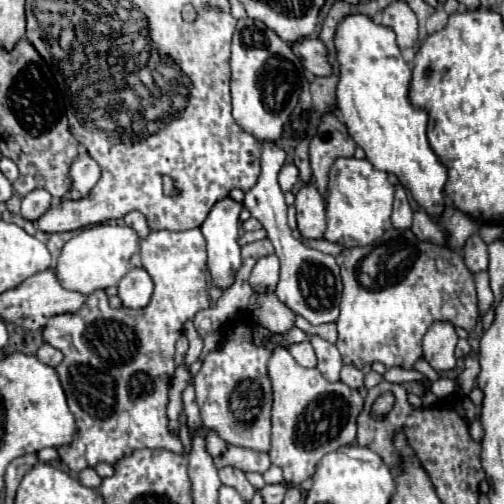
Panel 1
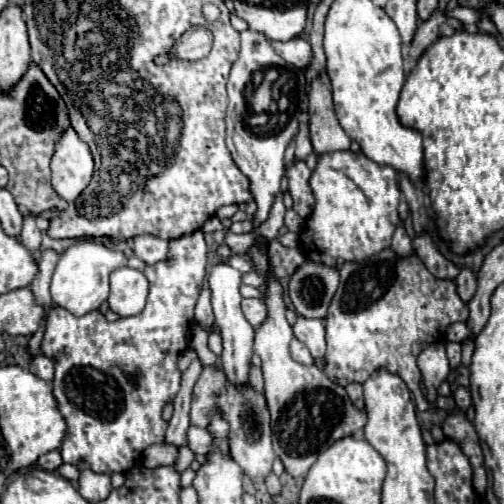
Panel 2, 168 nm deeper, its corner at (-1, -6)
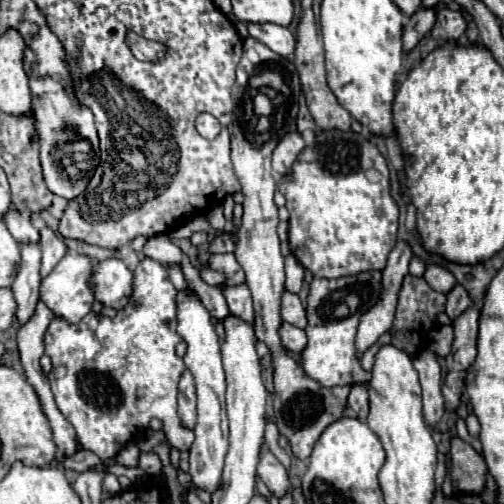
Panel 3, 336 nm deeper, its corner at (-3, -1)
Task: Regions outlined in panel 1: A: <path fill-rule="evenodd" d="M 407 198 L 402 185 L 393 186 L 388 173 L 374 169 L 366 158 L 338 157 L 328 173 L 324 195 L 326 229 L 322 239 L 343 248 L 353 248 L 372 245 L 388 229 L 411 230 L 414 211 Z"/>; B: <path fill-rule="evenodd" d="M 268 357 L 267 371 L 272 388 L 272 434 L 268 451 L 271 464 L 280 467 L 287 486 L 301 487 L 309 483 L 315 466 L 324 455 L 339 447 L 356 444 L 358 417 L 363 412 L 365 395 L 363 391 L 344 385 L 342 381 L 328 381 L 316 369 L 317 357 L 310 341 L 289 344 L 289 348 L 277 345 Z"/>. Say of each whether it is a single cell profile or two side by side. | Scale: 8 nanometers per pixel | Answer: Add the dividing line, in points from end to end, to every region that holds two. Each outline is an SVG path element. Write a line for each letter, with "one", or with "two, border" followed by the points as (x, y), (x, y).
A: two, border (395, 186), (390, 215), (392, 227)
B: two, border (288, 348), (287, 350), (300, 364), (305, 367), (315, 367)

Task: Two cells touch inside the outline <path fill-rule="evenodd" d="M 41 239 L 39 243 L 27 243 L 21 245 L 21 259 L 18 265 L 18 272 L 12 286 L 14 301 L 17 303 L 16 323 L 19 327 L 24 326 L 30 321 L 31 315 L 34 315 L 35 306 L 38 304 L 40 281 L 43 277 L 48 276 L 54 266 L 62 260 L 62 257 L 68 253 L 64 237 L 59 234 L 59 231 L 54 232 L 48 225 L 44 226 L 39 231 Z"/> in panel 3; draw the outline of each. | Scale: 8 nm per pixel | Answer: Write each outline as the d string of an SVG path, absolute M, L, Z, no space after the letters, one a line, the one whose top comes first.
M46 225L39 231L39 234L41 234L39 245L42 252L40 274L43 278L50 274L50 271L68 251L64 244L64 237L59 234L59 231L54 232Z
M39 243L21 245L21 259L18 272L12 286L14 301L17 303L16 323L24 326L34 315L38 304L39 287L42 279L40 274L42 252Z

